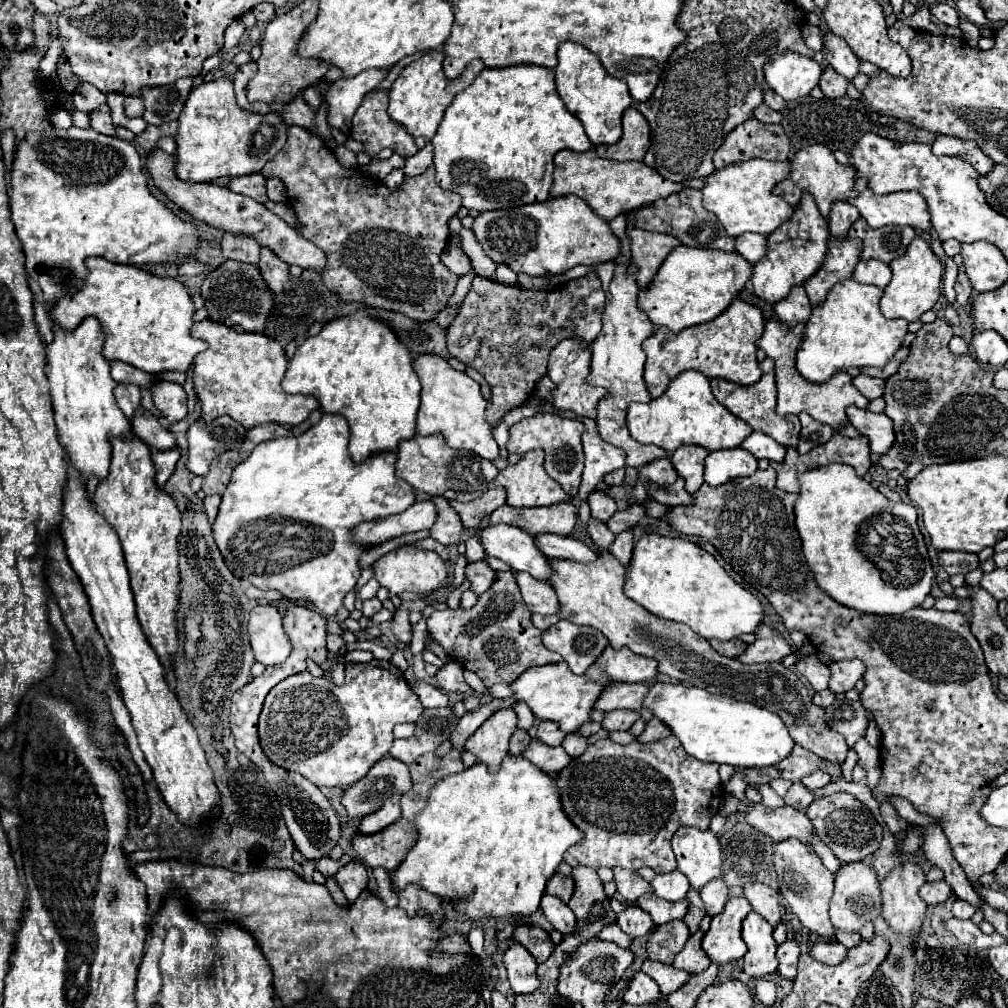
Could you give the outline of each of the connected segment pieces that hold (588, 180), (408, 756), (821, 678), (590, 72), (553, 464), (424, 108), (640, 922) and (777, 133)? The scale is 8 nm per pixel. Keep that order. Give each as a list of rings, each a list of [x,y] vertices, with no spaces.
[[[594,148],[586,152],[574,152],[574,150],[562,150],[554,156],[554,184],[550,190],[550,196],[566,196],[576,194],[582,200],[588,202],[588,206],[608,222],[616,218],[618,214],[624,214],[632,208],[640,208],[648,202],[654,202],[658,198],[666,198],[674,192],[682,192],[686,186],[678,182],[664,180],[658,172],[654,172],[644,162],[618,162],[618,160],[606,160],[596,154]]]
[[[450,706],[446,708],[424,708],[422,716],[416,722],[416,734],[408,740],[394,740],[390,756],[412,764],[418,756],[434,752],[444,740],[450,738],[458,724],[456,714]]]
[[[806,654],[798,664],[798,672],[816,688],[816,690],[826,690],[830,682],[830,668],[826,664],[820,664],[816,654]]]
[[[564,42],[558,46],[558,66],[554,68],[554,74],[558,96],[566,104],[568,112],[582,122],[592,144],[614,144],[622,136],[622,112],[634,102],[628,94],[626,82],[610,76],[602,68],[602,62],[596,54],[574,42]]]
[[[536,414],[536,416],[524,418],[520,424],[514,424],[510,428],[510,440],[506,448],[510,454],[524,454],[528,450],[542,448],[546,452],[546,464],[544,464],[546,472],[574,498],[584,470],[584,452],[582,452],[584,430],[586,426],[580,420],[566,418],[560,414]]]
[[[432,50],[432,52],[426,52],[422,58],[410,62],[402,72],[400,76],[396,78],[396,82],[392,84],[390,88],[390,104],[388,104],[388,114],[394,122],[398,124],[404,124],[408,134],[412,134],[414,138],[416,136],[424,136],[424,138],[432,138],[436,134],[436,128],[440,126],[442,122],[442,116],[444,116],[444,110],[450,106],[450,102],[454,100],[454,96],[462,90],[466,90],[474,80],[476,76],[486,68],[482,66],[480,60],[472,60],[466,70],[450,80],[444,76],[444,70],[442,70],[442,62],[444,62],[444,52],[440,50]]]
[[[626,906],[620,914],[616,924],[622,928],[622,932],[626,932],[628,936],[644,936],[646,932],[650,932],[654,928],[654,922],[650,920],[648,912],[642,912],[642,908],[638,906]]]
[[[748,118],[734,128],[726,142],[714,154],[714,166],[726,168],[732,162],[764,158],[764,160],[786,160],[790,152],[790,138],[780,124],[762,124],[760,120]]]

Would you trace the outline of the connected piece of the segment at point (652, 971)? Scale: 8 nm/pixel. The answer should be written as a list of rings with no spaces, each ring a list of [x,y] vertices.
[[[644,960],[642,964],[642,972],[646,972],[662,990],[664,996],[672,994],[674,990],[682,988],[686,984],[686,980],[690,978],[688,972],[682,972],[682,970],[676,970],[674,966],[668,966],[668,964],[660,964],[660,962],[654,962],[654,960]]]

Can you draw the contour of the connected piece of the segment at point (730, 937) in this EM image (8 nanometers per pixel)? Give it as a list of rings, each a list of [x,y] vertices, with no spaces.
[[[730,898],[720,914],[710,922],[710,930],[702,940],[702,948],[716,964],[736,962],[746,954],[742,940],[742,920],[752,912],[746,898]]]

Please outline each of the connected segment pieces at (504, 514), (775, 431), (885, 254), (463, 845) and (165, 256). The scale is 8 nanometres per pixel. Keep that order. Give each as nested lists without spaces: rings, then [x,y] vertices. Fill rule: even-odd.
[[[570,502],[546,508],[514,508],[504,504],[490,516],[492,526],[500,522],[524,528],[530,534],[550,532],[558,536],[570,536],[576,524],[576,508]]]
[[[762,360],[760,362],[762,368],[762,378],[752,384],[752,386],[738,386],[734,382],[728,380],[720,380],[720,378],[712,378],[710,386],[712,392],[716,396],[716,400],[726,406],[732,414],[736,414],[738,418],[742,418],[746,424],[750,424],[756,432],[764,432],[768,436],[772,436],[776,442],[780,442],[782,446],[792,446],[796,448],[798,444],[798,436],[800,436],[800,420],[784,420],[782,416],[776,414],[776,382],[774,382],[774,362],[772,360]]]
[[[858,218],[856,224],[848,232],[850,238],[860,238],[864,242],[862,250],[862,260],[882,260],[882,262],[892,262],[896,256],[902,256],[916,236],[912,228],[902,228],[902,226],[882,226],[878,230],[870,228],[866,220]]]
[[[508,754],[496,774],[488,772],[486,764],[476,762],[460,774],[442,778],[434,786],[428,806],[416,816],[416,828],[418,840],[392,878],[394,888],[402,890],[406,884],[418,884],[436,896],[454,900],[454,906],[472,920],[480,920],[482,916],[528,916],[536,912],[546,882],[558,870],[564,852],[584,836],[582,830],[570,824],[566,812],[562,812],[554,776],[540,770],[522,754]]]
[[[76,126],[68,128],[68,130],[46,130],[46,132],[30,132],[26,134],[26,138],[16,146],[16,156],[14,156],[14,168],[12,168],[12,194],[10,194],[10,206],[12,206],[12,222],[14,228],[18,230],[18,238],[22,240],[22,250],[26,256],[26,270],[28,274],[38,280],[44,300],[48,304],[50,310],[54,310],[56,302],[64,296],[72,296],[76,294],[82,286],[84,280],[88,276],[88,268],[86,268],[86,258],[96,256],[96,254],[104,254],[106,260],[110,262],[118,262],[118,264],[134,264],[134,266],[144,266],[144,264],[158,264],[158,262],[176,262],[182,258],[188,258],[192,252],[198,250],[200,246],[200,234],[196,224],[192,222],[184,222],[180,216],[176,216],[170,208],[166,208],[166,204],[162,204],[148,188],[148,176],[142,172],[142,158],[136,150],[136,146],[132,142],[120,140],[116,136],[104,136],[98,134],[96,130],[80,130]]]

